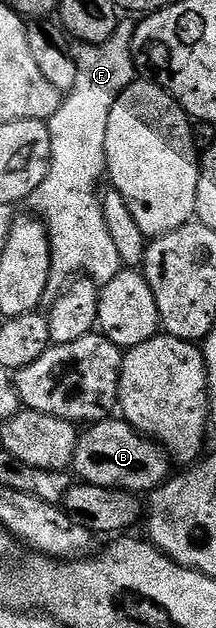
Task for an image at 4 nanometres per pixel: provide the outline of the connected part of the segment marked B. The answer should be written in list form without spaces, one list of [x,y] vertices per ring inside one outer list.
[[[103,420],[93,423],[86,435],[79,437],[74,443],[72,470],[79,474],[83,483],[92,486],[103,486],[109,490],[125,490],[127,492],[153,492],[167,481],[171,473],[171,459],[157,442],[144,434],[139,434],[125,420]]]

